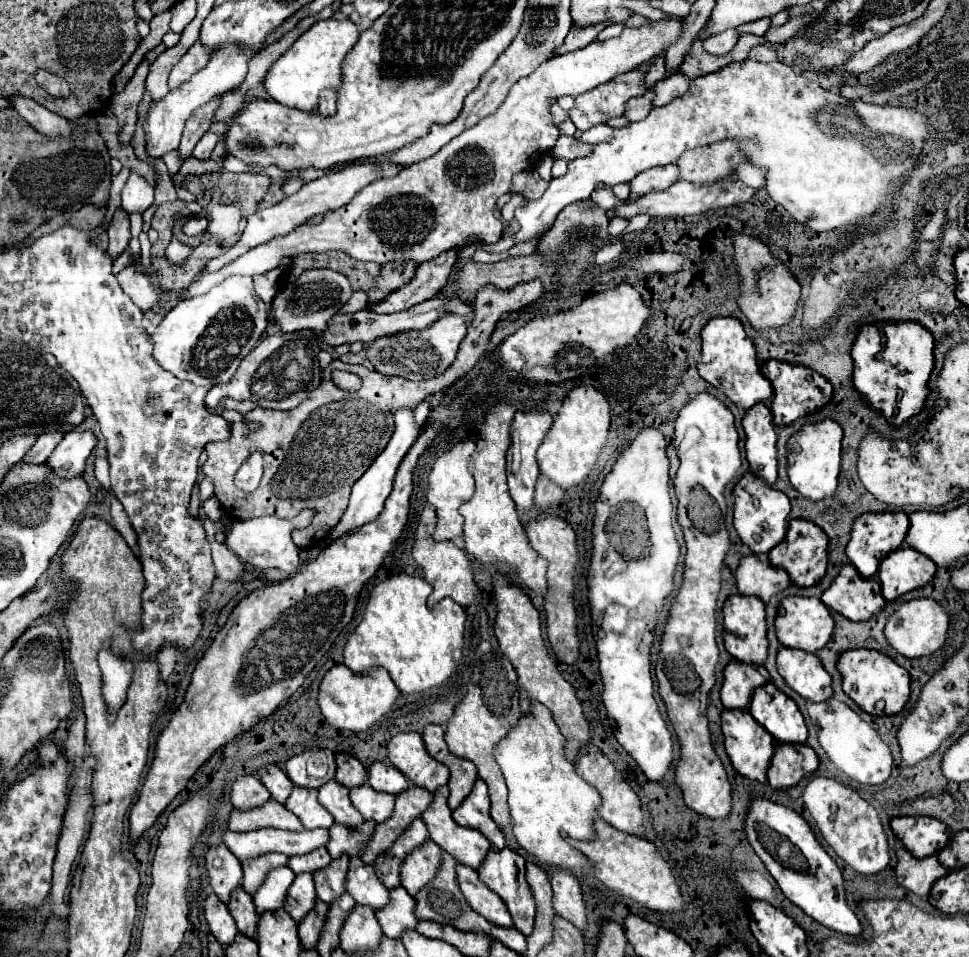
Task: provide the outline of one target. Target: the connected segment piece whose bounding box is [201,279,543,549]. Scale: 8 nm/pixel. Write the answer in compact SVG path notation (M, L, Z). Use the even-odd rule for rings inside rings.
M533 279L505 291L493 285L485 285L483 289L479 289L475 297L475 313L467 327L467 337L461 341L453 365L439 377L427 381L409 381L403 377L385 379L381 373L369 371L363 365L349 365L333 359L323 371L321 385L299 407L291 411L255 407L253 411L243 415L243 421L231 423L231 435L227 441L213 441L205 447L207 461L201 467L203 475L213 481L215 497L219 499L225 515L231 519L253 519L263 515L293 519L299 515L301 509L315 509L311 525L293 531L293 541L301 549L307 549L313 539L327 535L345 513L353 483L371 467L371 461L375 461L375 457L385 449L387 437L391 437L391 429L395 427L395 409L399 409L399 405L415 407L425 397L447 389L461 375L465 375L483 355L485 343L501 315L509 311L519 311L521 307L537 301L541 297L541 287L541 281ZM333 369L347 369L357 373L363 381L363 387L355 393L337 389L331 381ZM245 421L255 421L261 427L257 431L249 431L245 427ZM255 451L263 453L265 473L259 489L245 495L241 489L235 487L233 477Z

